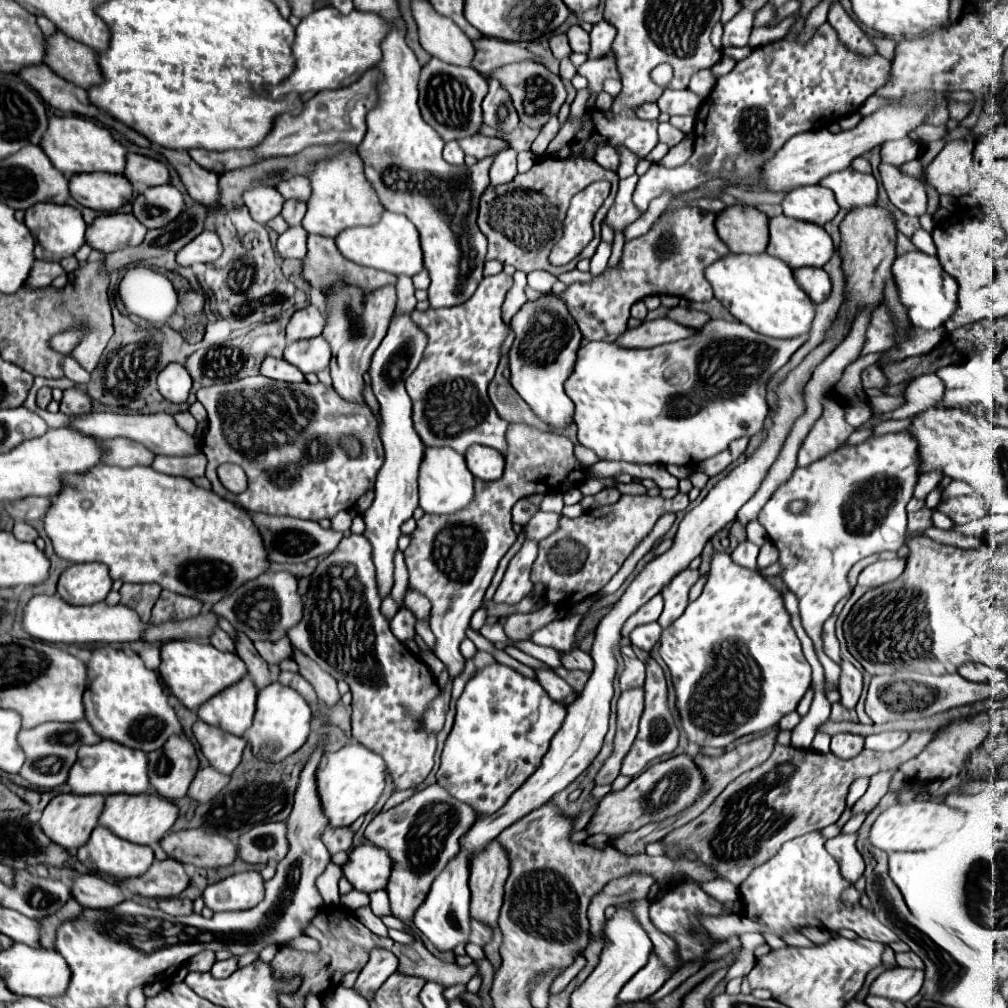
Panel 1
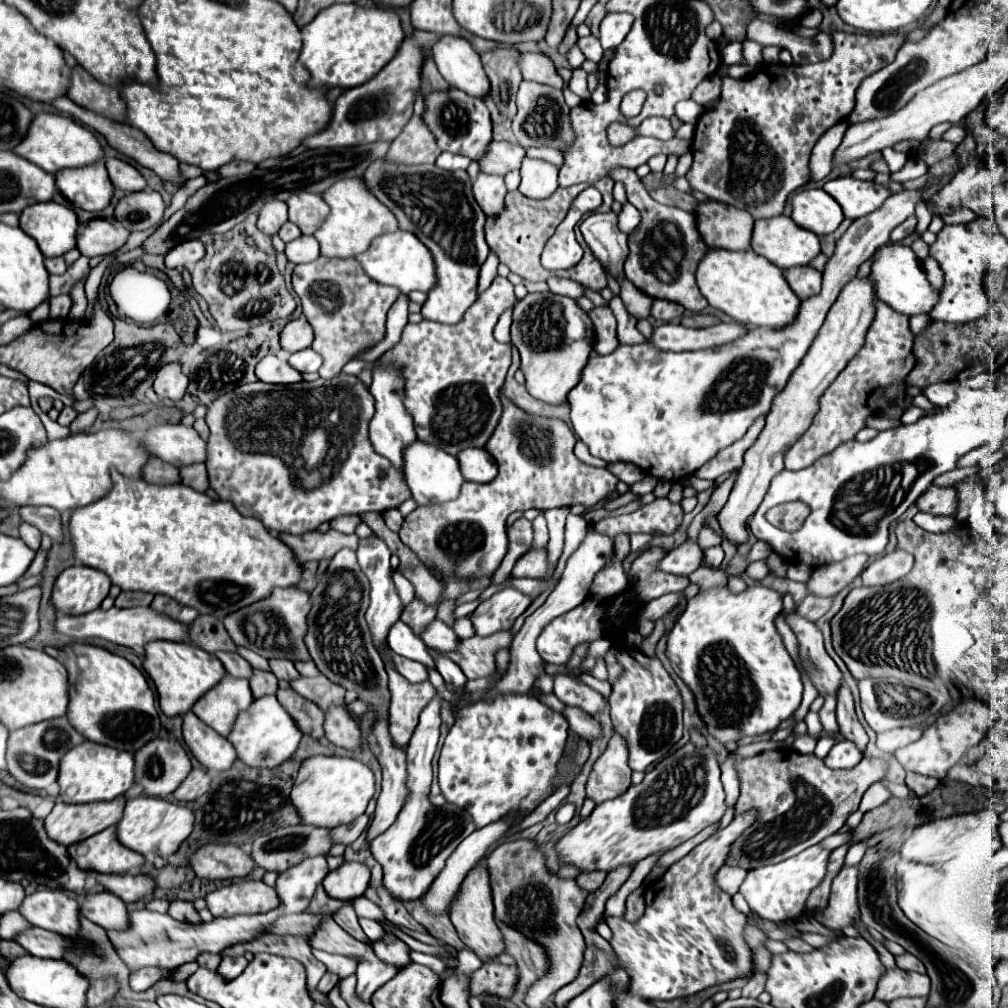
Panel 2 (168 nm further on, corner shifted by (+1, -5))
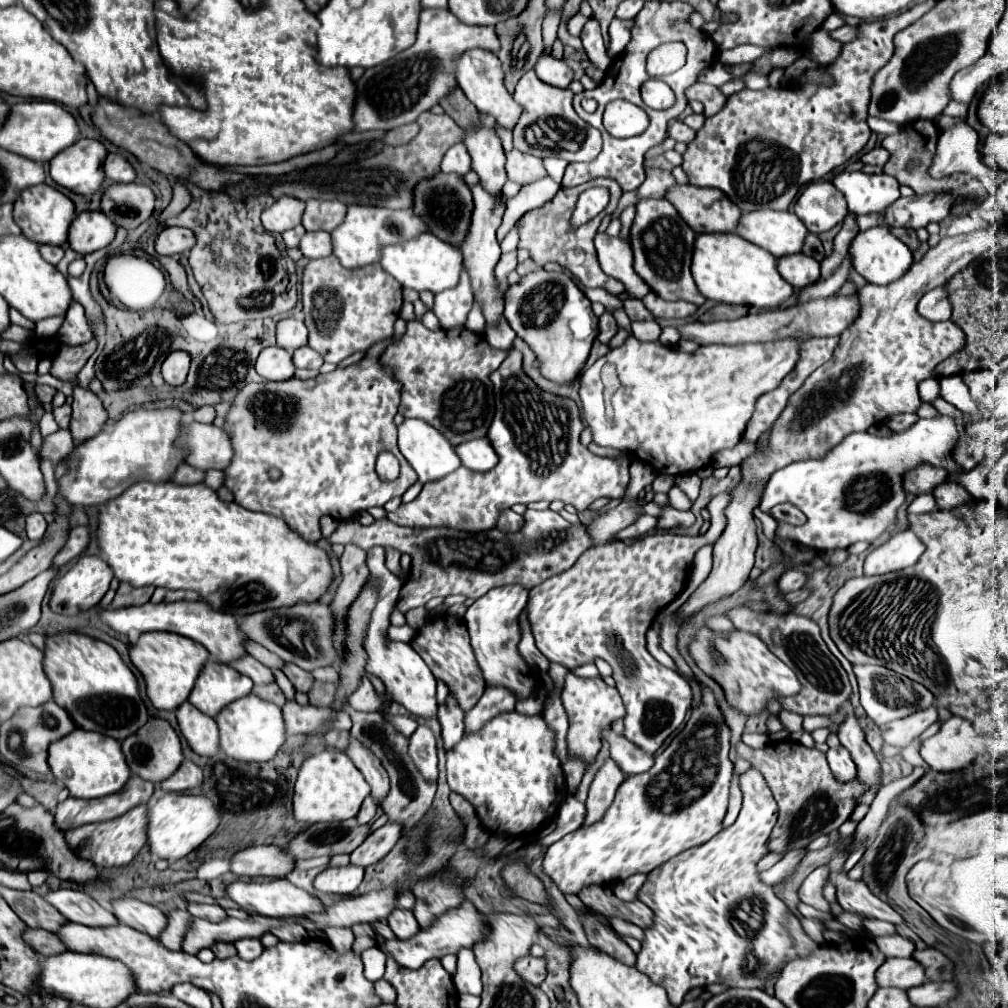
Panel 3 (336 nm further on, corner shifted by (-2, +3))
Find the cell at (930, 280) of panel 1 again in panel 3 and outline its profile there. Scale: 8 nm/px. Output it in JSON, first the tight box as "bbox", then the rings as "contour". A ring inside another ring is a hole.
{"bbox":[850,227,914,285],"contour":[[[874,227],[864,233],[858,233],[850,245],[850,253],[854,257],[852,261],[854,269],[868,283],[874,283],[874,285],[890,285],[892,281],[898,281],[900,277],[904,277],[904,273],[908,273],[908,269],[914,263],[912,251],[900,239],[896,239],[888,227]]]}

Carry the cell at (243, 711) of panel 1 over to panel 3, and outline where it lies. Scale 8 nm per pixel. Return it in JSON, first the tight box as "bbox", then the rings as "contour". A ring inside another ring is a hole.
{"bbox":[188,659,252,717],"contour":[[[210,659],[204,665],[188,701],[202,713],[216,717],[220,709],[248,695],[250,691],[252,691],[250,677],[238,673],[236,669],[218,659]]]}

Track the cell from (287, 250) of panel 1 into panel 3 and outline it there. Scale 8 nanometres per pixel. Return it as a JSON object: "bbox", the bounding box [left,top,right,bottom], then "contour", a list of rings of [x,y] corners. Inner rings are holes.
{"bbox":[298,231,332,259],"contour":[[[308,231],[298,247],[302,255],[308,259],[320,259],[332,255],[332,241],[330,241],[330,233],[326,231]]]}

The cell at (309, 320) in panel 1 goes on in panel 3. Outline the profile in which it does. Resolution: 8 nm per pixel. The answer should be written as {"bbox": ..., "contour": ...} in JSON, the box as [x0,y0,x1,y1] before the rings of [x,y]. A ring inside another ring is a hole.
{"bbox":[276,317,308,351],"contour":[[[286,317],[286,319],[278,321],[276,339],[278,339],[280,347],[284,347],[286,351],[294,351],[308,343],[308,329],[302,319]]]}

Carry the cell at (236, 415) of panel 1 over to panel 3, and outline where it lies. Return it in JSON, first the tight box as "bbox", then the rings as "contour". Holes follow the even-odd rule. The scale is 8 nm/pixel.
{"bbox":[224,357,418,541],"contour":[[[364,357],[360,363],[356,365],[350,365],[350,367],[344,367],[344,369],[336,369],[332,373],[326,373],[326,375],[318,375],[314,379],[306,379],[306,381],[300,381],[300,379],[286,379],[286,381],[262,381],[262,383],[248,383],[246,387],[240,389],[240,393],[234,397],[232,405],[230,405],[230,411],[226,415],[226,421],[224,421],[224,433],[230,437],[232,441],[232,449],[234,449],[234,457],[230,461],[230,465],[224,469],[224,485],[234,493],[234,501],[250,511],[262,511],[262,513],[268,513],[268,515],[276,515],[276,517],[282,517],[286,521],[286,525],[290,529],[294,529],[302,539],[308,539],[308,541],[318,541],[322,537],[320,533],[320,517],[322,515],[330,515],[334,519],[352,519],[356,517],[360,511],[368,509],[368,507],[384,507],[392,497],[402,497],[408,487],[412,487],[418,477],[416,477],[416,471],[410,469],[408,461],[404,461],[404,457],[400,457],[400,449],[396,445],[396,425],[392,423],[396,411],[398,411],[398,405],[400,405],[400,383],[394,381],[390,377],[390,373],[386,369],[382,369],[382,365],[378,365],[378,359],[368,359]],[[380,451],[392,451],[398,461],[400,461],[400,477],[396,481],[382,481],[376,471],[374,471],[374,463],[376,463],[376,457]],[[270,469],[278,469],[280,471],[280,477],[278,479],[270,479]]]}

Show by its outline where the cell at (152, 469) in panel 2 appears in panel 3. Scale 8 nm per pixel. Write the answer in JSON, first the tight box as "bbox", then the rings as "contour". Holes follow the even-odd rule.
{"bbox":[170,463,204,485],"contour":[[[180,463],[170,481],[178,483],[178,485],[190,485],[190,483],[200,483],[202,479],[204,479],[204,471],[202,469],[194,469],[188,463]]]}

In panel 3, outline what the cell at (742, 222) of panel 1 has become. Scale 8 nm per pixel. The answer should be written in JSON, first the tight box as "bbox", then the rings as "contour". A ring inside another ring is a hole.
{"bbox":[666,185,742,233],"contour":[[[676,185],[666,197],[696,233],[734,233],[742,217],[740,207],[718,189]]]}

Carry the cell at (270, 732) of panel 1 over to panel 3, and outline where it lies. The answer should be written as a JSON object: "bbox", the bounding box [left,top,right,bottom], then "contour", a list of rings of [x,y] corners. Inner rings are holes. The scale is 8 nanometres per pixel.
{"bbox":[216,693,286,761],"contour":[[[252,693],[224,707],[216,715],[216,723],[220,729],[220,749],[228,757],[236,757],[240,761],[270,761],[286,741],[282,709]]]}

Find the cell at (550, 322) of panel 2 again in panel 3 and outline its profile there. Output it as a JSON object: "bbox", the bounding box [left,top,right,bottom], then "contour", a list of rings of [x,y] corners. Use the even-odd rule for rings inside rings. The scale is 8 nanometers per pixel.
{"bbox":[504,269,598,385],"contour":[[[540,269],[522,277],[506,293],[504,317],[516,335],[536,353],[540,375],[560,385],[572,383],[590,357],[598,329],[590,301],[572,281],[570,273],[548,273]]]}

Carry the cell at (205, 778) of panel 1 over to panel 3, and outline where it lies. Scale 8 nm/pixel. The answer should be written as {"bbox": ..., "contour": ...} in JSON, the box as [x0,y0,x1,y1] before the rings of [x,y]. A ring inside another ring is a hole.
{"bbox":[160,761,204,791],"contour":[[[184,761],[172,777],[168,777],[166,781],[160,783],[160,787],[164,791],[188,791],[188,789],[200,787],[200,781],[204,781],[202,767],[198,767],[192,761]]]}

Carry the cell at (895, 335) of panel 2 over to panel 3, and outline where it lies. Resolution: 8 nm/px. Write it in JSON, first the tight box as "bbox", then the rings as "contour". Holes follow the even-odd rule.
{"bbox":[740,231,992,481],"contour":[[[980,231],[944,237],[896,283],[884,287],[866,283],[858,291],[858,317],[840,335],[832,359],[820,365],[790,397],[770,431],[768,455],[764,459],[758,453],[750,455],[740,465],[742,475],[762,481],[762,477],[770,477],[784,465],[826,455],[848,433],[866,431],[896,413],[916,413],[922,403],[918,383],[928,379],[940,361],[964,345],[964,333],[952,321],[928,321],[916,311],[916,305],[928,289],[946,283],[958,269],[964,269],[972,259],[992,247],[992,237]]]}

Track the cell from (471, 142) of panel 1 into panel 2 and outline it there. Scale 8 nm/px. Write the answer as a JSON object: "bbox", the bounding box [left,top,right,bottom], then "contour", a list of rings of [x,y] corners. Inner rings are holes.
{"bbox":[479,141,525,177],"contour":[[[493,141],[489,145],[489,153],[479,161],[479,165],[481,165],[481,171],[487,175],[505,177],[509,171],[521,169],[523,157],[525,157],[525,149],[521,149],[521,145]]]}

